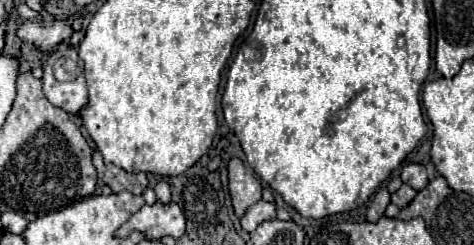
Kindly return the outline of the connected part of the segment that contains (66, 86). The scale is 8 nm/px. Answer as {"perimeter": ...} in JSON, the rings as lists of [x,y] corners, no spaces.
{"perimeter":[[[49,58],[43,66],[43,92],[47,100],[53,106],[63,108],[65,112],[77,114],[85,104],[87,104],[87,86],[85,86],[85,76],[81,74],[73,82],[57,82],[51,72],[53,58]]]}

